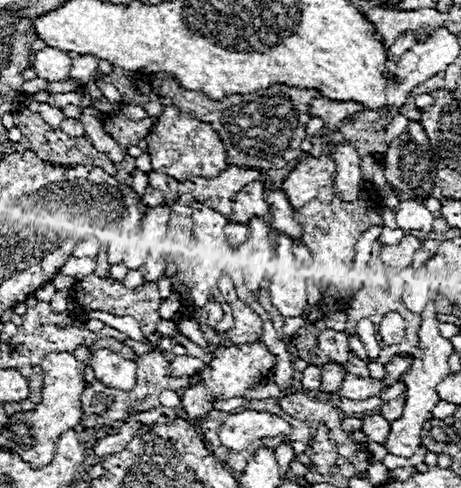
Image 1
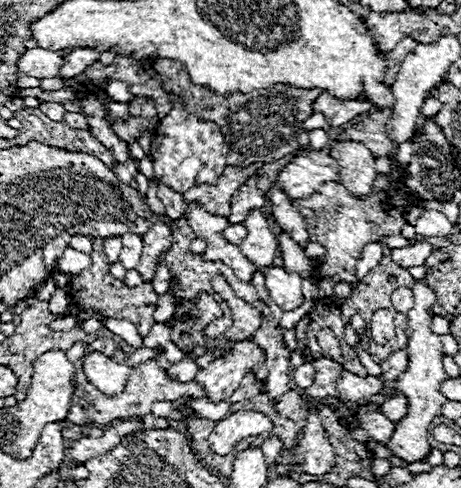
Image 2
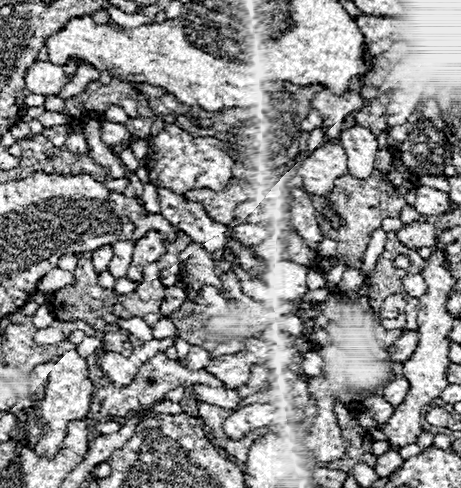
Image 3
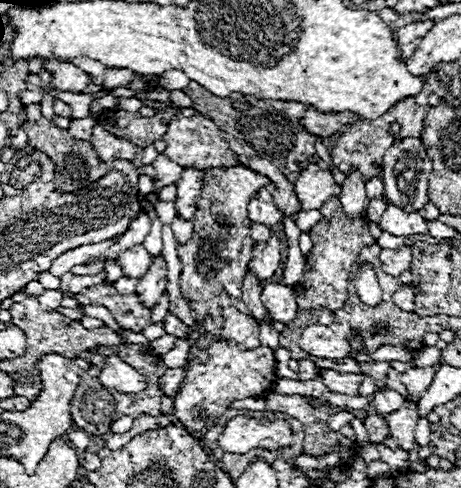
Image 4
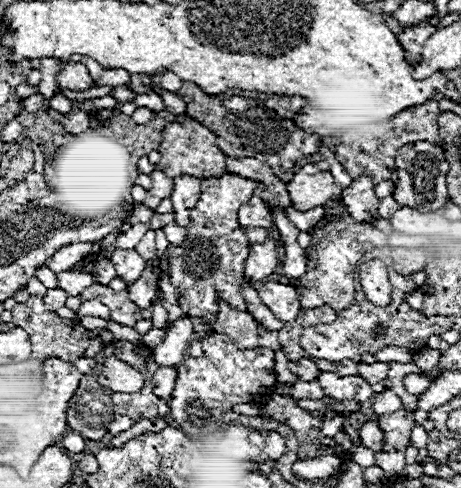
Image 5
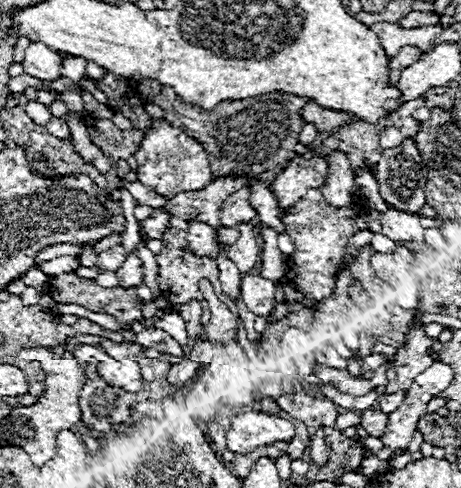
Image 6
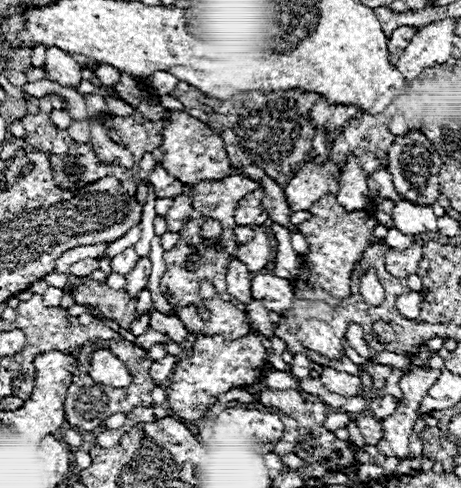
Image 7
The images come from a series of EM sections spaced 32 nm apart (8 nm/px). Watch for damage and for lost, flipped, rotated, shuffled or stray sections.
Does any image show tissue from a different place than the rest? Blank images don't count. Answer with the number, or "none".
none

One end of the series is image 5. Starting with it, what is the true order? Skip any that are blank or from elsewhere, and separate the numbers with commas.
5, 4, 7, 6, 1, 2, 3

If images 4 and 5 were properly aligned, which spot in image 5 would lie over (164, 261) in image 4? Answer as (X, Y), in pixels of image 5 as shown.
(156, 262)

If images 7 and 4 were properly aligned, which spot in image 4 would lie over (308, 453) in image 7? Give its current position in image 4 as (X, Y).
(316, 452)

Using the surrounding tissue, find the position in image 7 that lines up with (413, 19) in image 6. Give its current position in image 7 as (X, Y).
(405, 1)

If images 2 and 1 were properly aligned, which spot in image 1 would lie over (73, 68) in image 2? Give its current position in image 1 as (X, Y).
(78, 70)

